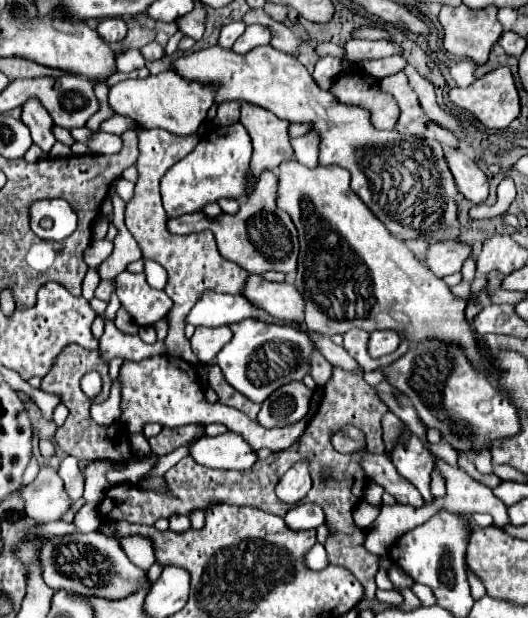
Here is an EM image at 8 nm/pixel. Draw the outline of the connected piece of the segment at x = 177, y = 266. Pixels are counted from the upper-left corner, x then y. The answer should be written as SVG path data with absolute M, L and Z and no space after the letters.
M153 128L153 130L141 130L139 132L139 160L137 160L137 172L139 180L135 184L135 196L125 204L125 226L137 240L143 258L159 262L167 270L167 286L165 292L173 300L173 308L167 314L169 318L169 334L165 338L167 350L171 356L183 358L191 364L199 362L197 356L193 356L193 350L189 346L189 340L183 334L185 328L185 316L193 308L193 304L203 296L203 292L213 290L219 294L241 294L241 284L245 282L247 272L243 268L237 268L237 264L225 260L217 252L217 244L213 240L213 232L203 230L186 236L171 234L167 230L169 216L165 214L161 206L159 196L159 180L165 176L165 172L185 158L199 142L197 134L191 136L175 136L165 130Z

